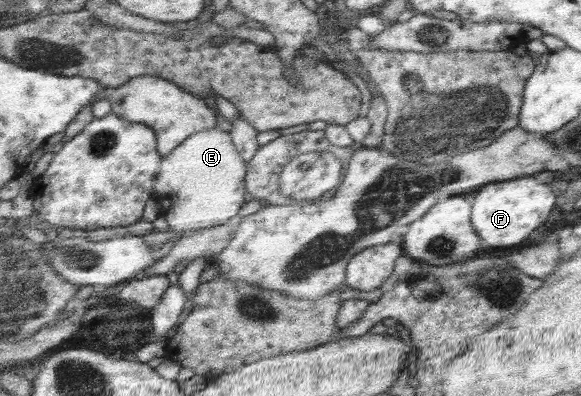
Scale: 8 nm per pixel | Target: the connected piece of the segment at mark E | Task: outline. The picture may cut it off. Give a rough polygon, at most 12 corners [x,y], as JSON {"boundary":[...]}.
{"boundary":[[222,123],[163,157],[151,195],[184,237],[222,225],[246,165]]}

